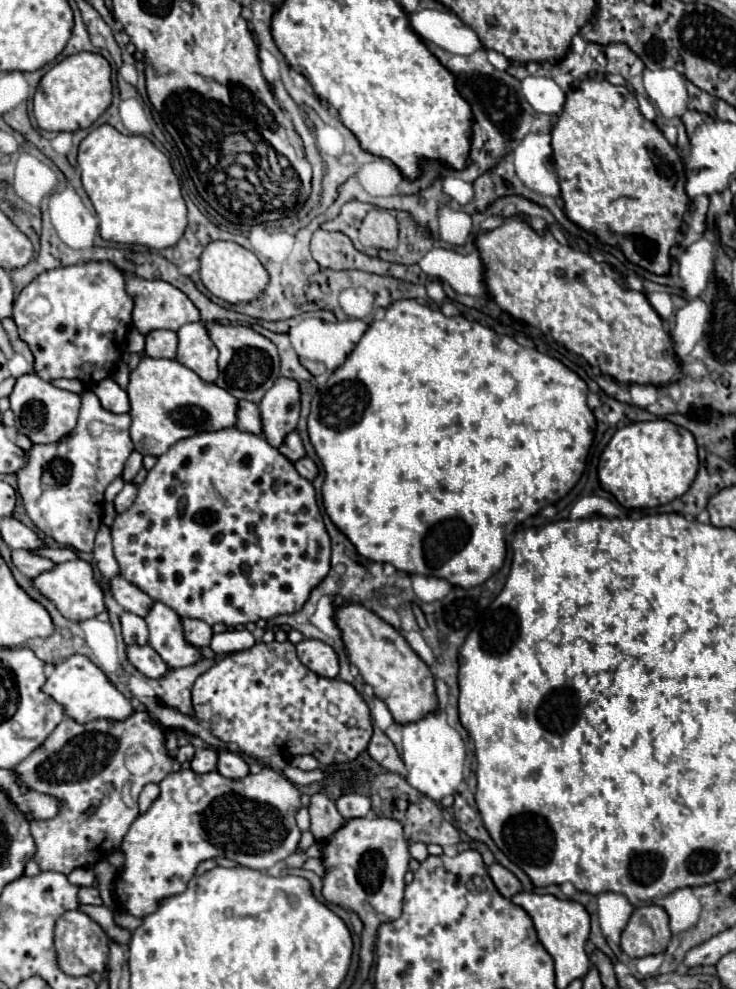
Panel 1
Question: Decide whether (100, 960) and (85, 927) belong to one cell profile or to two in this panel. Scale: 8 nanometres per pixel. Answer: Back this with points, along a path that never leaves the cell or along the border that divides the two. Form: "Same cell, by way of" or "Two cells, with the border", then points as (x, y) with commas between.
Same cell, by way of (82, 954)

